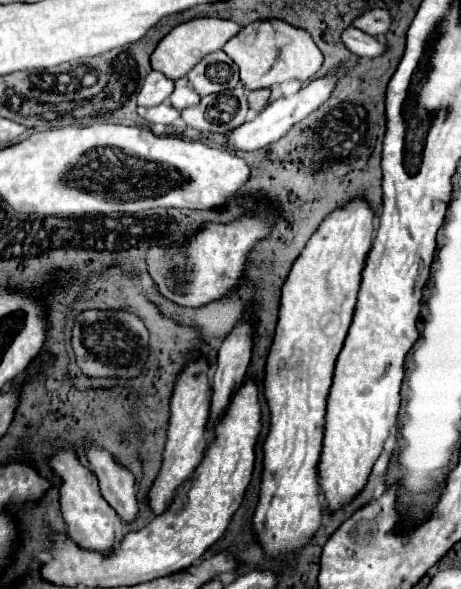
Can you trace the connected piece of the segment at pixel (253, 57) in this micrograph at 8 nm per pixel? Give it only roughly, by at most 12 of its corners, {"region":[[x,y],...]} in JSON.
{"region":[[279,19],[249,23],[223,51],[247,89],[305,83],[323,55]]}

